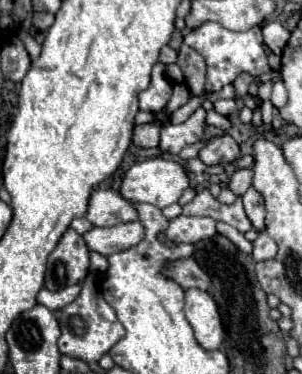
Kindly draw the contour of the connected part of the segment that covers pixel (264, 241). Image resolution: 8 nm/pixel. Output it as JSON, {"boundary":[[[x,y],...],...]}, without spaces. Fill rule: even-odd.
{"boundary":[[[259,232],[257,240],[253,242],[253,260],[255,262],[263,262],[263,260],[269,260],[269,258],[275,258],[277,254],[277,246],[275,242],[265,234],[265,232]]]}

